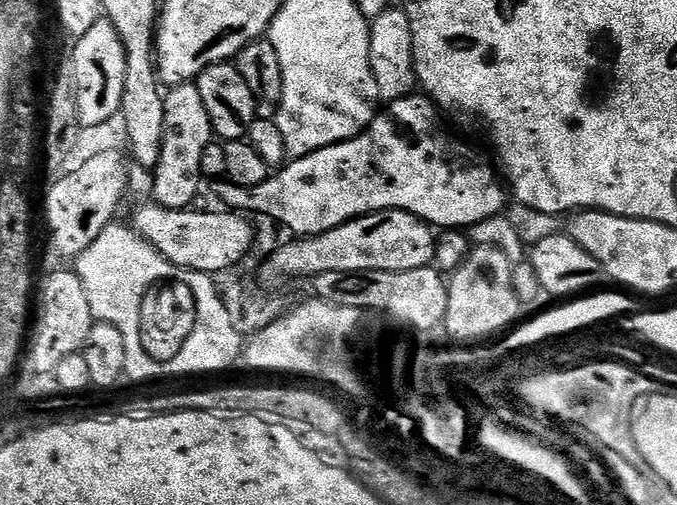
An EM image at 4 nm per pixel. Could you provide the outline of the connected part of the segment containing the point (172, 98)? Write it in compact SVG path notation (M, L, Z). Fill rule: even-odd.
M192 82L169 87L164 98L164 109L166 110L166 118L164 119L162 154L158 158L154 171L151 173L151 176L153 175L152 192L156 195L153 197L155 203L162 208L188 210L193 207L192 199L200 192L202 152L214 140L214 133L210 126L210 114L206 114L206 105L202 102L202 94L198 94L196 85Z

